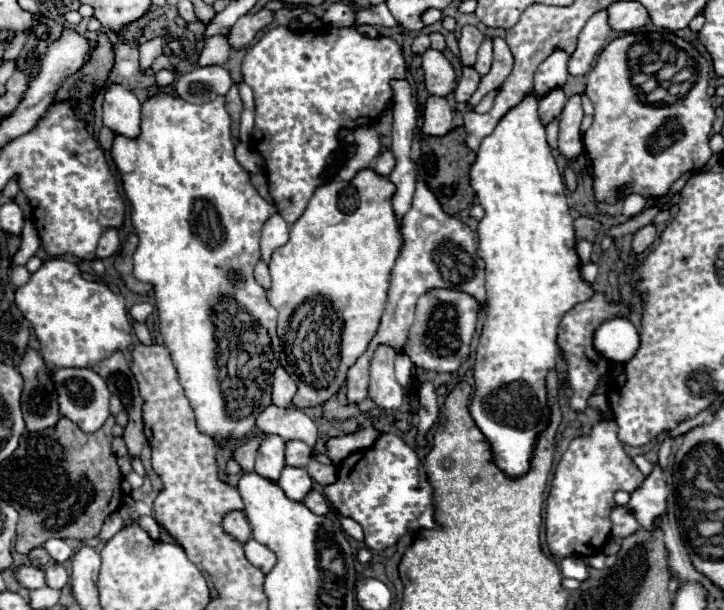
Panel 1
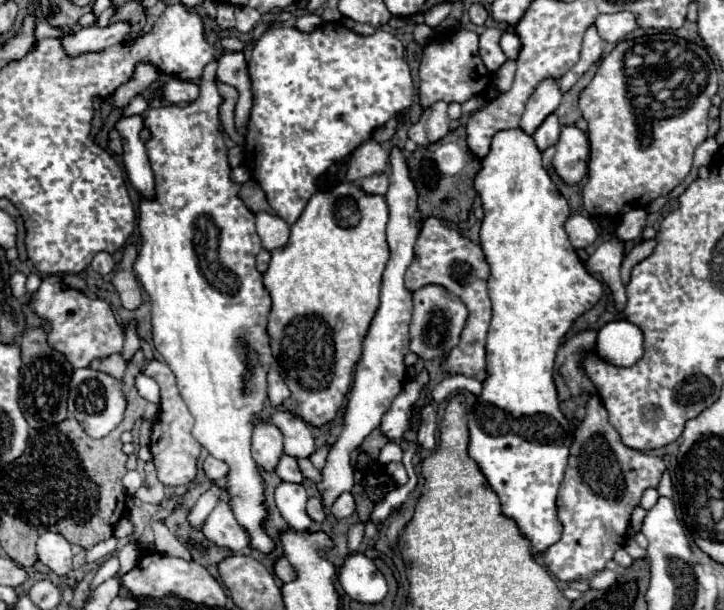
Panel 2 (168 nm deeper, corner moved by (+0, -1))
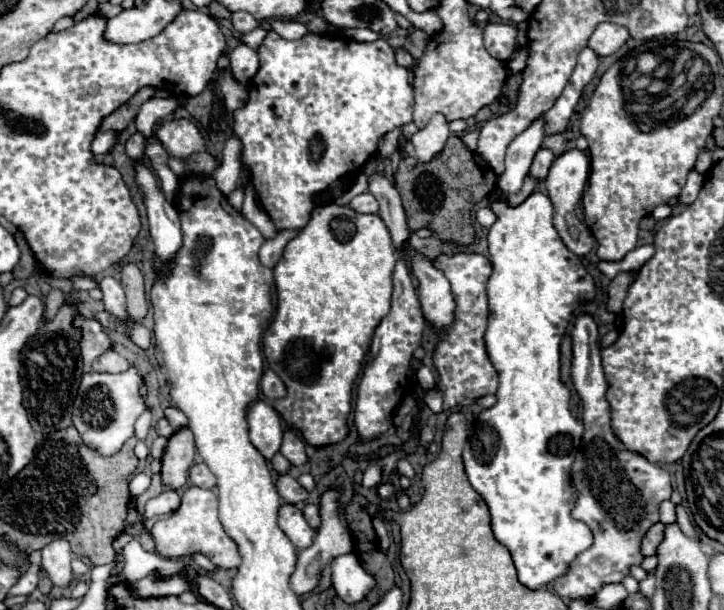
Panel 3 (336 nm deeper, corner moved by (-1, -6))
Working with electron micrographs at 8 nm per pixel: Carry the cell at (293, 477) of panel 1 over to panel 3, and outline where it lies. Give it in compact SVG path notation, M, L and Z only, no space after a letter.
M282 504L278 510L278 526L284 530L284 534L290 538L290 542L302 550L308 548L314 540L314 530L308 526L302 508L294 504Z

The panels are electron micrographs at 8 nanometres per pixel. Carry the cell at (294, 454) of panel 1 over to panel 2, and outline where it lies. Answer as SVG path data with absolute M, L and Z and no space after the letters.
M283 455L277 463L277 469L275 473L279 475L281 481L289 481L289 483L303 483L303 475L297 467L297 459L295 457L289 457L289 455Z

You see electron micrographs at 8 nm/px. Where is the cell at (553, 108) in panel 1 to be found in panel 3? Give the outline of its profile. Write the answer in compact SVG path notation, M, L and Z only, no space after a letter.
M540 148L534 156L534 162L532 162L532 168L530 168L530 174L538 180L544 180L546 174L548 174L548 168L554 160L554 152L550 148Z

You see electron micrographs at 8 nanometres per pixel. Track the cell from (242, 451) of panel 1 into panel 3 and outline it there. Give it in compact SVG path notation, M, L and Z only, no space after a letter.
M194 464L190 468L190 482L198 488L214 488L216 486L216 476L210 472L210 468L202 464Z

